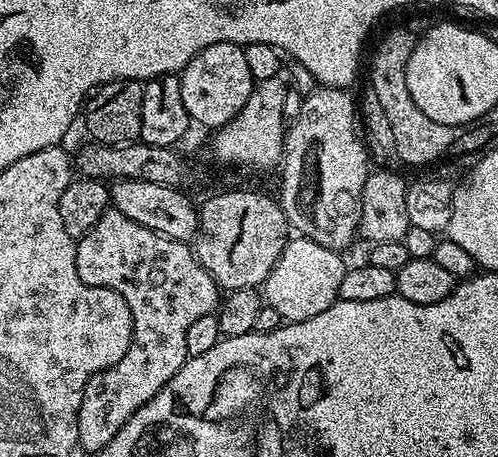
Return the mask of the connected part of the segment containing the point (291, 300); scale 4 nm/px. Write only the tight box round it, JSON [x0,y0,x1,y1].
[260,235,348,324]

